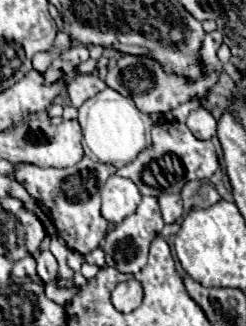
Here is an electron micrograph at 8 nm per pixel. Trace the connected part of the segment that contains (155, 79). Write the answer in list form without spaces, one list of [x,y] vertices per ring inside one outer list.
[[[218,30],[206,34],[202,50],[200,50],[200,60],[206,62],[206,70],[204,70],[204,76],[200,80],[196,80],[194,84],[188,84],[188,80],[182,78],[182,76],[166,74],[156,60],[146,58],[146,56],[120,56],[116,66],[108,70],[104,82],[106,82],[108,88],[130,96],[134,100],[134,104],[138,106],[138,110],[142,110],[144,114],[156,114],[156,112],[162,114],[162,112],[176,108],[182,102],[192,100],[194,96],[204,96],[218,82],[218,78],[222,74],[222,64],[216,58],[220,44],[222,44],[222,34]]]

